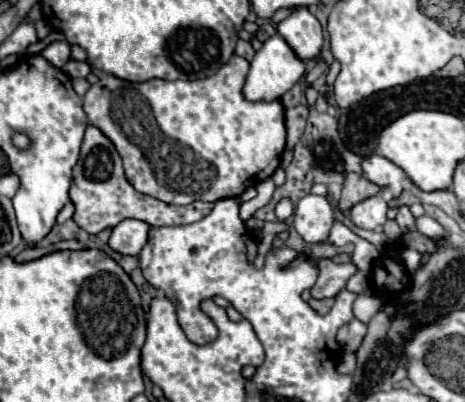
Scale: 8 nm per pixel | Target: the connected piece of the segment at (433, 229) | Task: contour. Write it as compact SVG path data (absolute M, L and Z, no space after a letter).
M423 215L423 217L417 219L417 231L427 235L427 237L431 237L431 239L443 237L443 233L445 233L445 229L433 217L429 217L429 215Z

